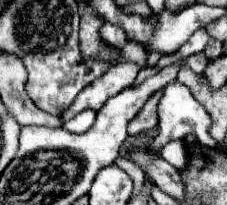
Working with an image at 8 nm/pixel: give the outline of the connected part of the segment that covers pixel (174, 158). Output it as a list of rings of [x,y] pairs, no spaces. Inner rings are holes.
[[[172,141],[172,143],[168,143],[164,149],[160,149],[160,157],[166,159],[176,169],[184,169],[186,161],[188,161],[186,159],[186,145],[184,145],[184,141]]]

